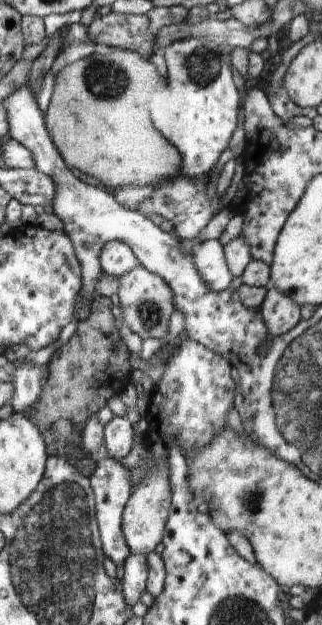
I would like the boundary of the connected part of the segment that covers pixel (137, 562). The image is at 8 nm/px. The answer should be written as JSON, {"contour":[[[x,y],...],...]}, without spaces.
{"contour":[[[128,555],[123,564],[122,576],[123,595],[125,601],[134,606],[145,590],[149,568],[146,555]]]}

